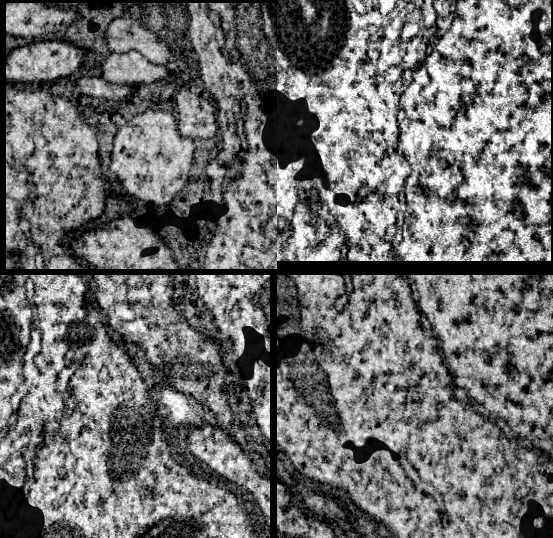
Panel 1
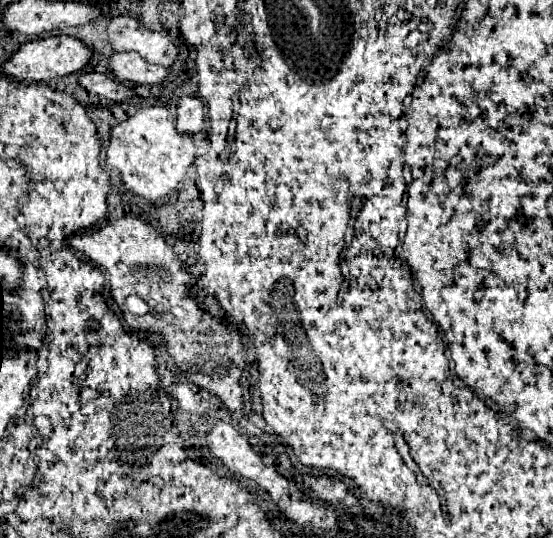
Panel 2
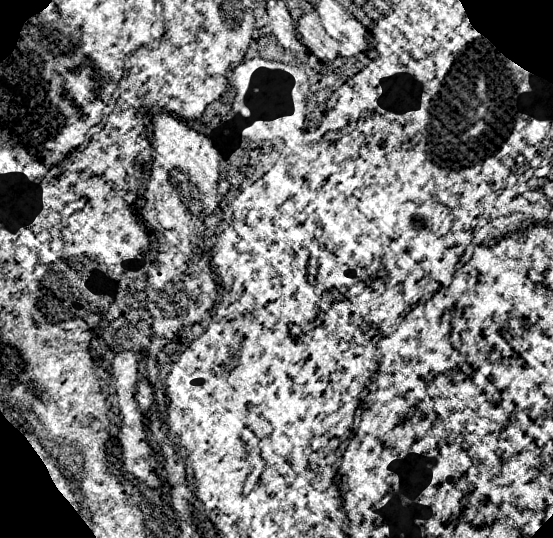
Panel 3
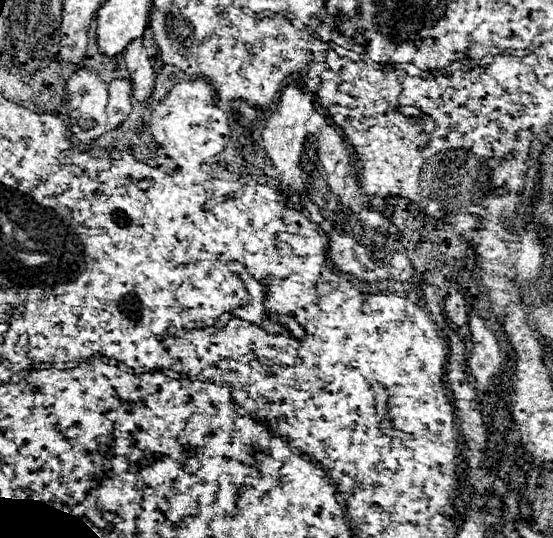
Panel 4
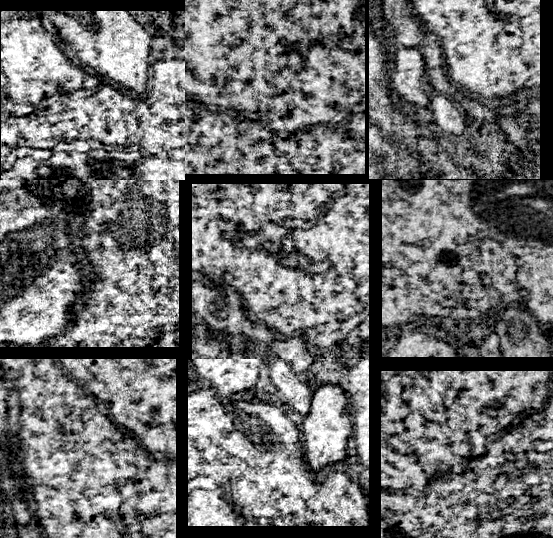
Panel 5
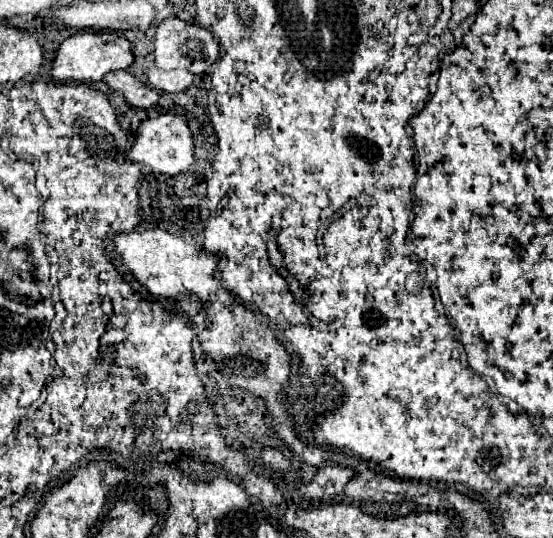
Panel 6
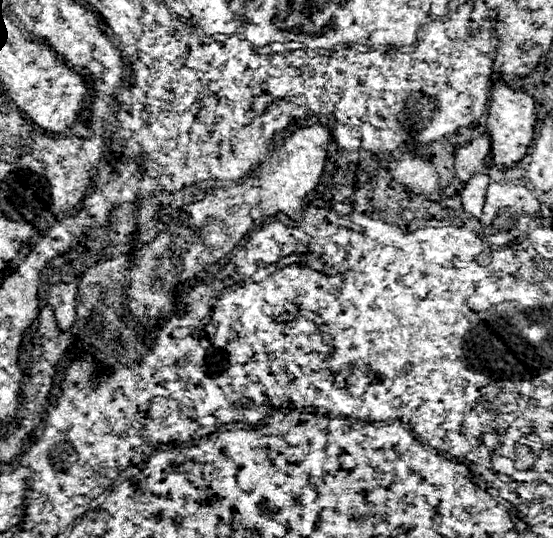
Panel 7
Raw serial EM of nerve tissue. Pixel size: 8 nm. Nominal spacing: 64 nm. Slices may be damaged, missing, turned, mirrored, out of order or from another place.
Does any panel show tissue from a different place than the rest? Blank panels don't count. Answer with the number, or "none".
none

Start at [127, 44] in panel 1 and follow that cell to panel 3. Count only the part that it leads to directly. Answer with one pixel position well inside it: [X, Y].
[334, 10]

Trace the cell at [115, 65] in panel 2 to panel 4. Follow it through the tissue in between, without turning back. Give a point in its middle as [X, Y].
[120, 91]

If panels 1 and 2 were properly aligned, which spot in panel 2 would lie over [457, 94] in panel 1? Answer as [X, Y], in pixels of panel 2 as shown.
[459, 102]

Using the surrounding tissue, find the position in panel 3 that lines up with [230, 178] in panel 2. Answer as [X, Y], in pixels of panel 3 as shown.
[305, 171]

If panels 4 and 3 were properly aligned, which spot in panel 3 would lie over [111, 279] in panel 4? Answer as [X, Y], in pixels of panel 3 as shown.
[422, 190]

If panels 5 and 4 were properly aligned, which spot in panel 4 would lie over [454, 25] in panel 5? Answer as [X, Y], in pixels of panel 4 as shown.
[417, 391]

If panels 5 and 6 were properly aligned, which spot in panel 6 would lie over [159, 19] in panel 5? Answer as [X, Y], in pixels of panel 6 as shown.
[171, 213]

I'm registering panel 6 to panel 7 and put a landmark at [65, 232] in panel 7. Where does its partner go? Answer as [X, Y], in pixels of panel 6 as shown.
[267, 484]

